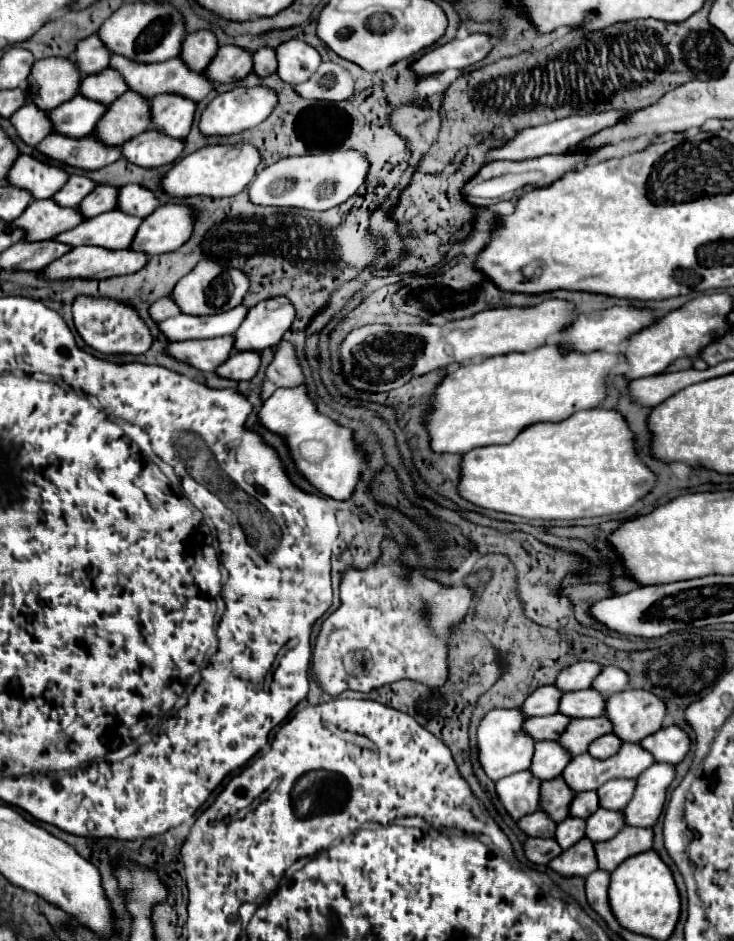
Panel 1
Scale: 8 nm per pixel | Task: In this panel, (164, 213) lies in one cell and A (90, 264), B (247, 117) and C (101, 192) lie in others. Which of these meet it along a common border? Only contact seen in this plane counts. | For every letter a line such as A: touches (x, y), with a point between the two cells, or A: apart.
A: touches (139, 251)
B: apart
C: apart

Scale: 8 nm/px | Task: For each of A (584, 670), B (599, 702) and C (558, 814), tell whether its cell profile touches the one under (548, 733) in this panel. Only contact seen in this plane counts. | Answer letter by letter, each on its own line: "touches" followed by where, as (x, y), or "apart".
A: apart
B: touches (565, 715)
C: apart

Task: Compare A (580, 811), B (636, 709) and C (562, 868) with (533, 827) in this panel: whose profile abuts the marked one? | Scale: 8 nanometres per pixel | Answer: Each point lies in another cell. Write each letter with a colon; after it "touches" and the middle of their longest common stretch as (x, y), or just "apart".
A: apart
B: apart
C: apart

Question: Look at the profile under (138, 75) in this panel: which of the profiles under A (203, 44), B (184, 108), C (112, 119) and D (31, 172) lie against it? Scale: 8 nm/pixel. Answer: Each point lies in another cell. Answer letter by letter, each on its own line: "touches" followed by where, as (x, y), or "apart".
A: touches (187, 66)
B: touches (175, 93)
C: touches (139, 94)
D: apart

